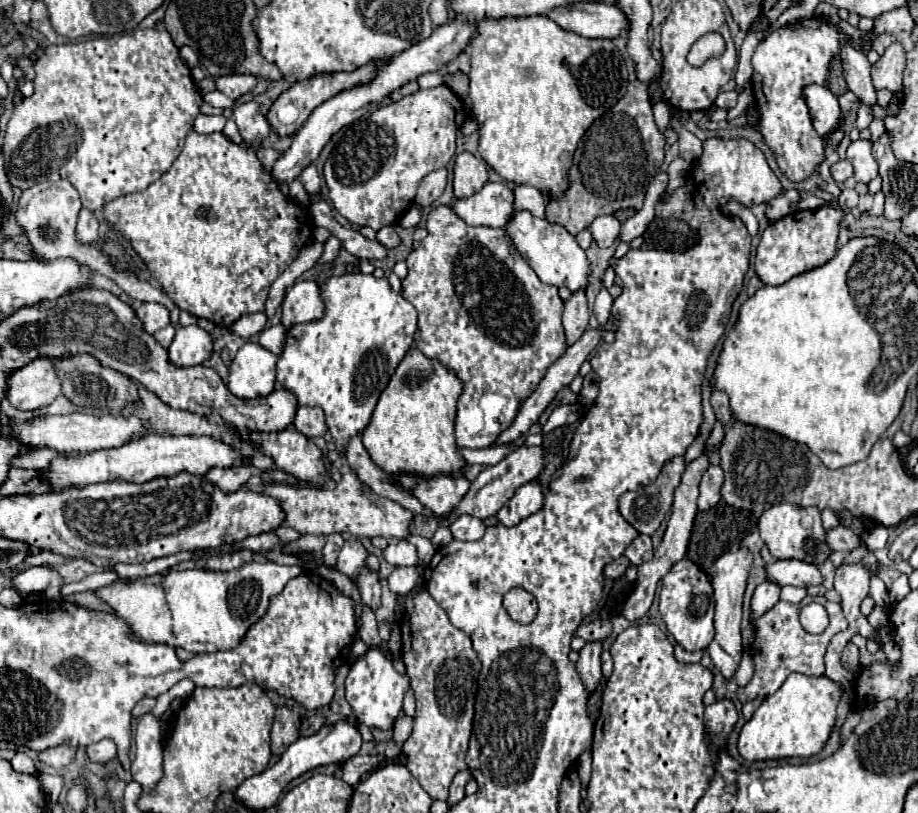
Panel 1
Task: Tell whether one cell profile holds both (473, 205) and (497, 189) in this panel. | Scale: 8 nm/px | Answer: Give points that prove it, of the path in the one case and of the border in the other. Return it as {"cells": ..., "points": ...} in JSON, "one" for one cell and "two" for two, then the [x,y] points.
{"cells":"one","points":[[485,196]]}

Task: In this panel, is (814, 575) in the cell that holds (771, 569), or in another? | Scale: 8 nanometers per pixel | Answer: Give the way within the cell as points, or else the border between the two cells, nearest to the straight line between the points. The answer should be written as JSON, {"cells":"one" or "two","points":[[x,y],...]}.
{"cells":"one","points":[[814,574]]}

